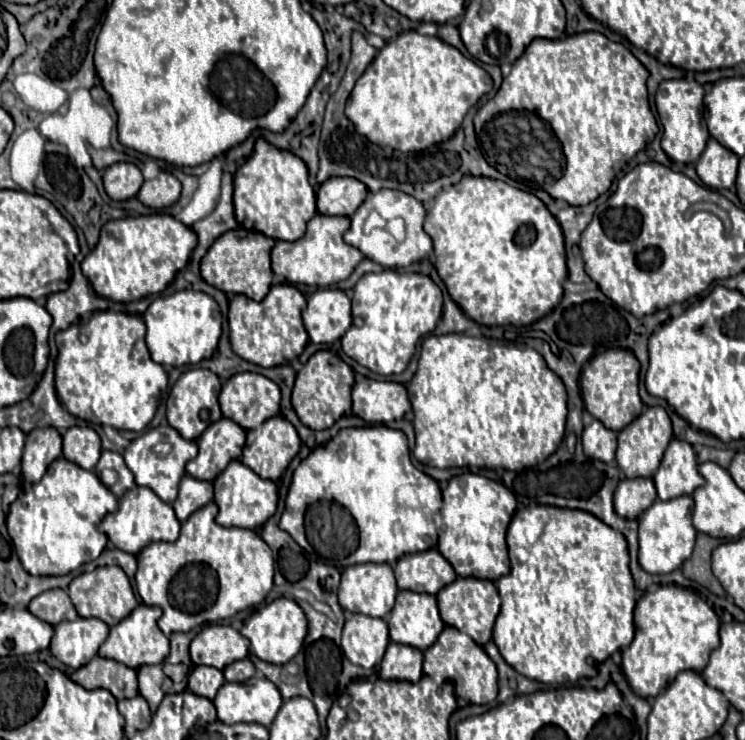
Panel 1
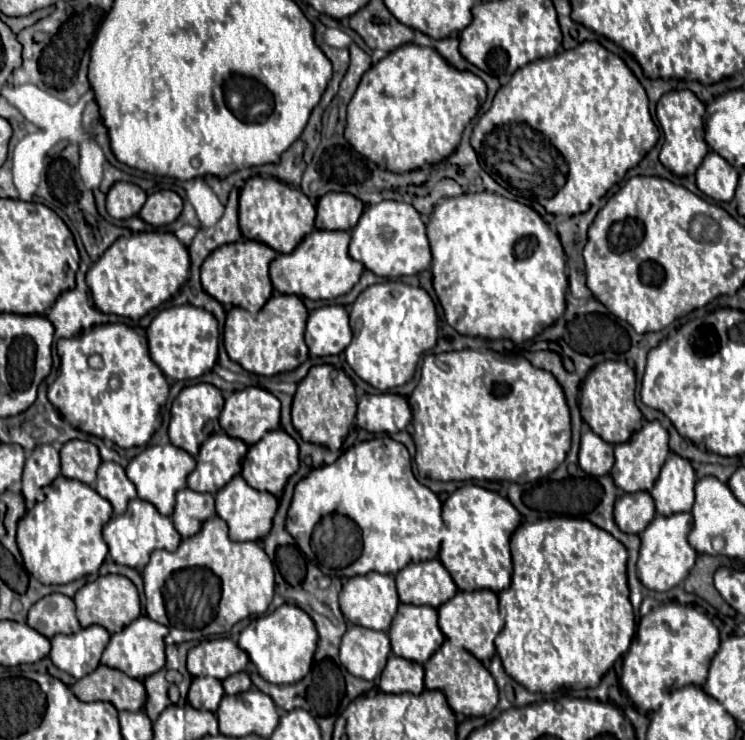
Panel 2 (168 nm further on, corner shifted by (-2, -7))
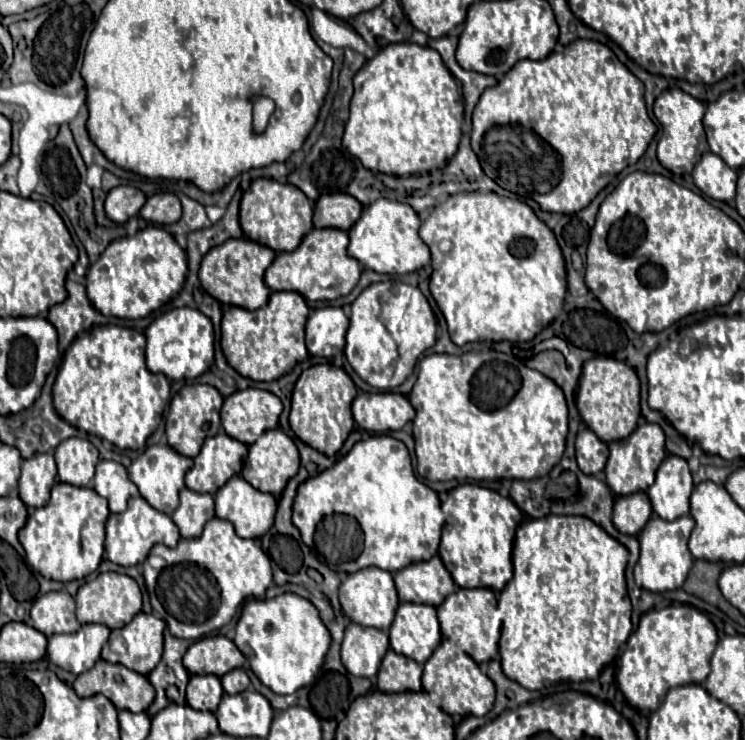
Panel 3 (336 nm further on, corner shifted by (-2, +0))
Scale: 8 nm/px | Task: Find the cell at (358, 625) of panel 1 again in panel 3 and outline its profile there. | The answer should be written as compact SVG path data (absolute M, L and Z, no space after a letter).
M349 623L341 645L341 661L355 677L373 677L389 649L389 637L375 627Z

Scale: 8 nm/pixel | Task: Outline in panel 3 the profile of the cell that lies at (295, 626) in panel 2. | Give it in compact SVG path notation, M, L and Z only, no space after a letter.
M283 593L273 599L247 601L233 641L263 685L279 695L289 695L313 683L327 655L331 635L311 601L295 593Z

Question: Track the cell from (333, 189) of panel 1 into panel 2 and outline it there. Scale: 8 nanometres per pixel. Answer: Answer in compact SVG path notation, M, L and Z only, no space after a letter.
M329 192L317 202L315 228L351 230L363 212L363 202L345 192Z

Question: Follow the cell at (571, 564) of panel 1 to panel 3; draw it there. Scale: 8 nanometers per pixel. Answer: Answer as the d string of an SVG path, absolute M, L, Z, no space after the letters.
M550 514L523 521L513 545L515 575L503 591L493 591L501 617L501 637L495 657L500 657L503 673L529 690L541 689L546 681L597 679L633 629L632 605L625 578L627 562L627 547L587 517Z

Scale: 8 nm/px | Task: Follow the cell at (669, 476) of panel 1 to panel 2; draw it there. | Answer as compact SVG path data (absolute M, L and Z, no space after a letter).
M671 452L665 466L661 468L659 480L651 490L657 514L671 516L679 512L689 512L695 502L695 480L697 478L691 462Z

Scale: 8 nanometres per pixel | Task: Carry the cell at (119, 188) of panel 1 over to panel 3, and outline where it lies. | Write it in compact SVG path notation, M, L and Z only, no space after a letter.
M131 185L113 187L105 199L105 213L115 223L125 223L129 217L137 215L143 203L147 201L145 193Z

